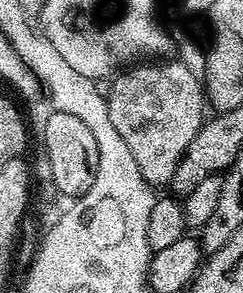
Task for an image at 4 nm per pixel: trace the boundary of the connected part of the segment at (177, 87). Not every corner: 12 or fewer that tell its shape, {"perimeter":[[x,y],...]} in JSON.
{"perimeter":[[144,62],[107,91],[150,186],[171,183],[204,123],[201,79]]}

